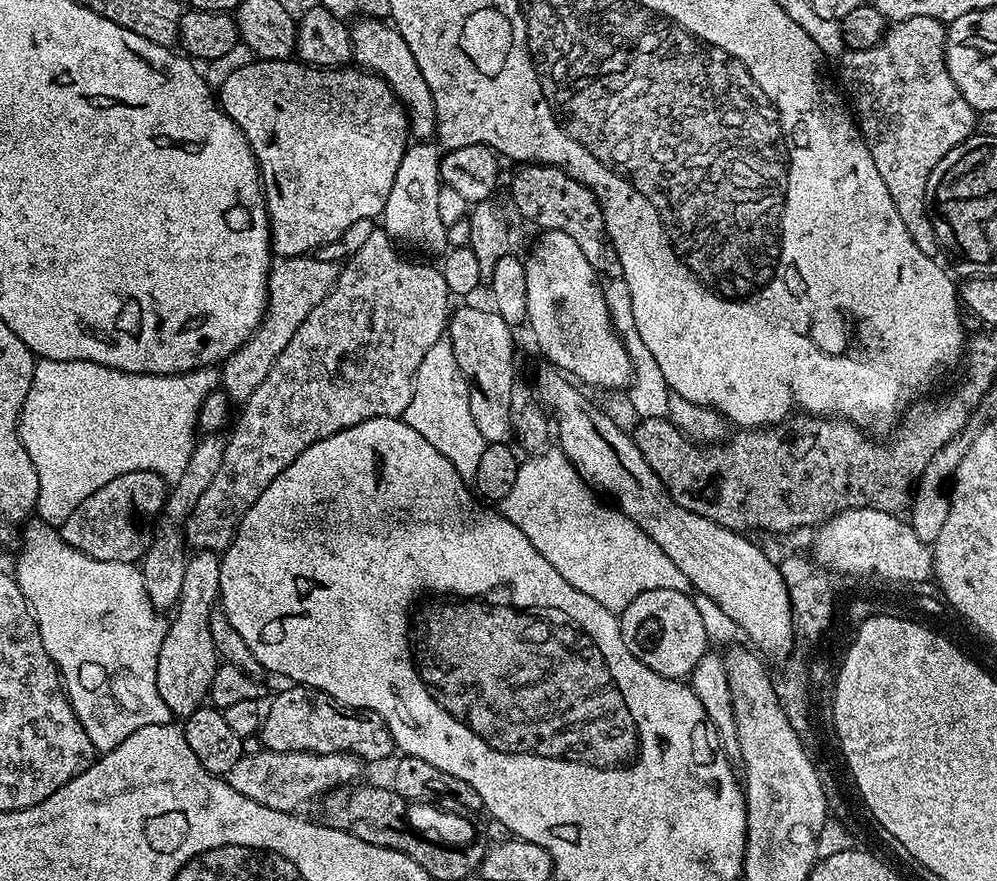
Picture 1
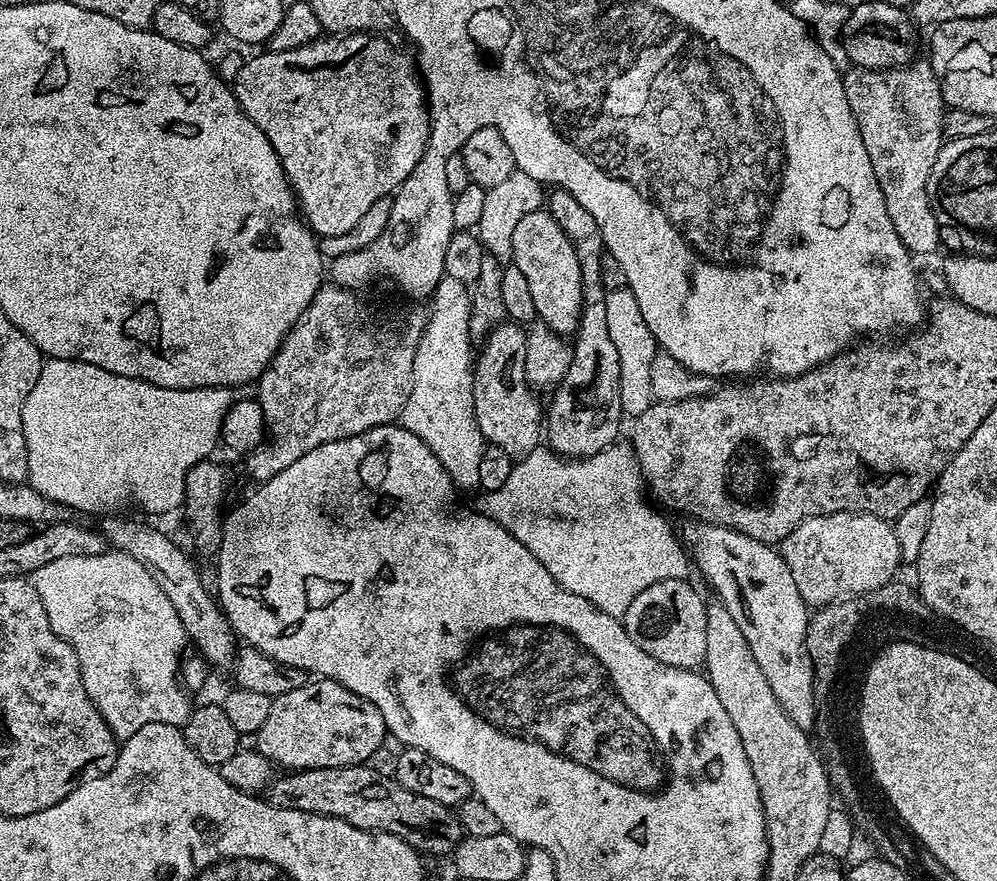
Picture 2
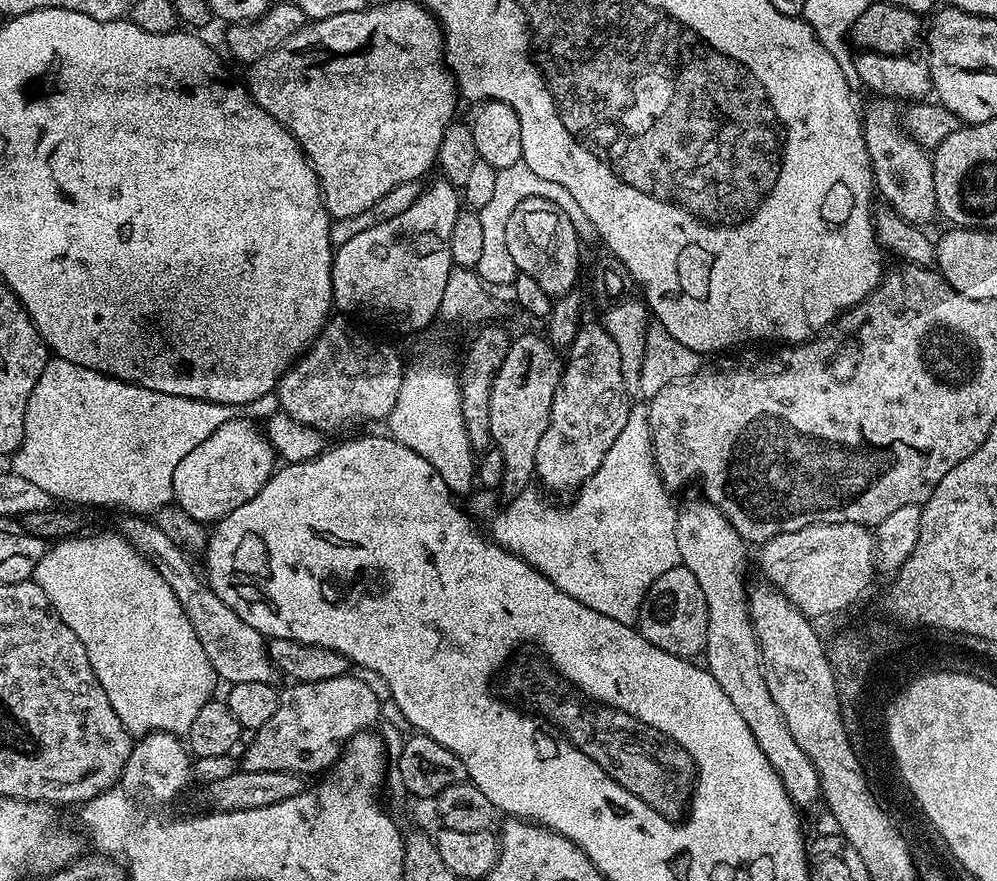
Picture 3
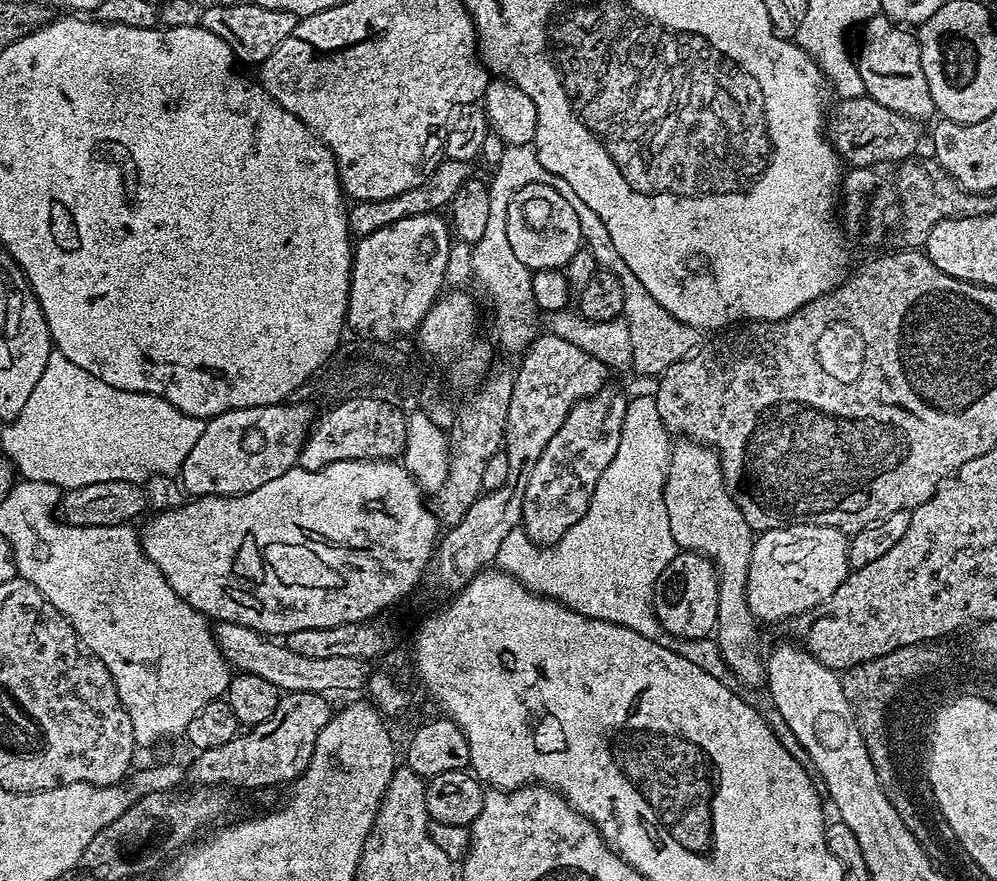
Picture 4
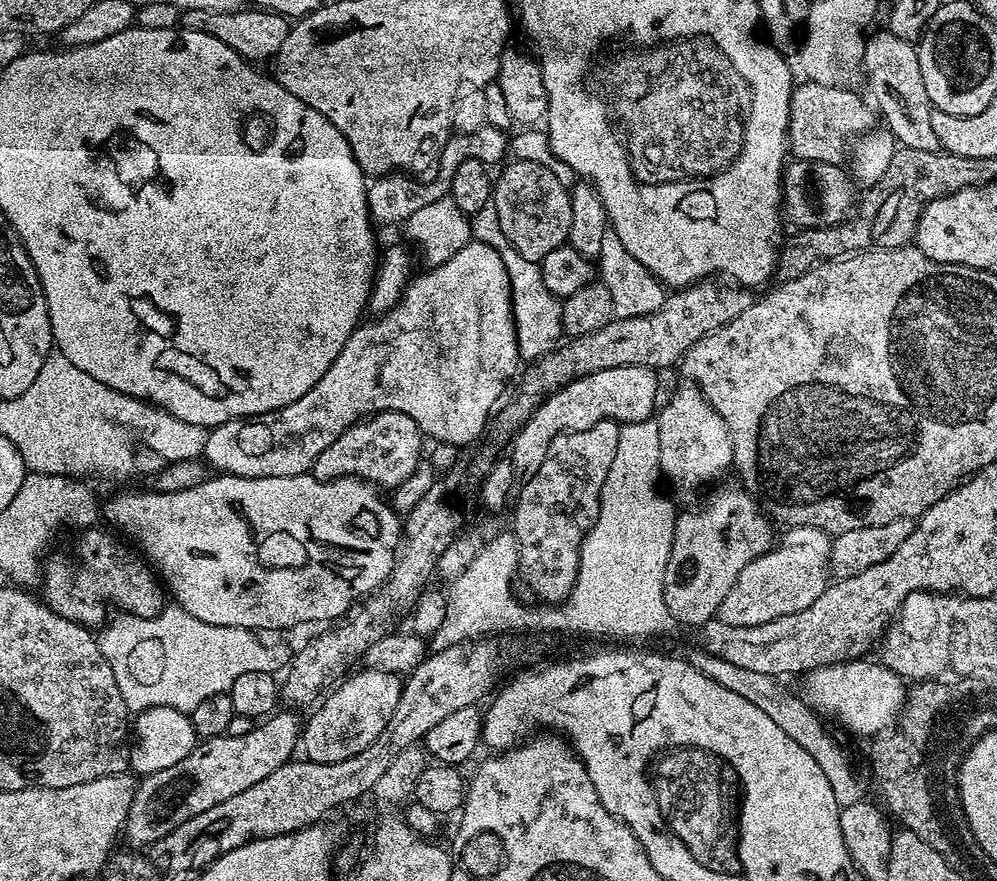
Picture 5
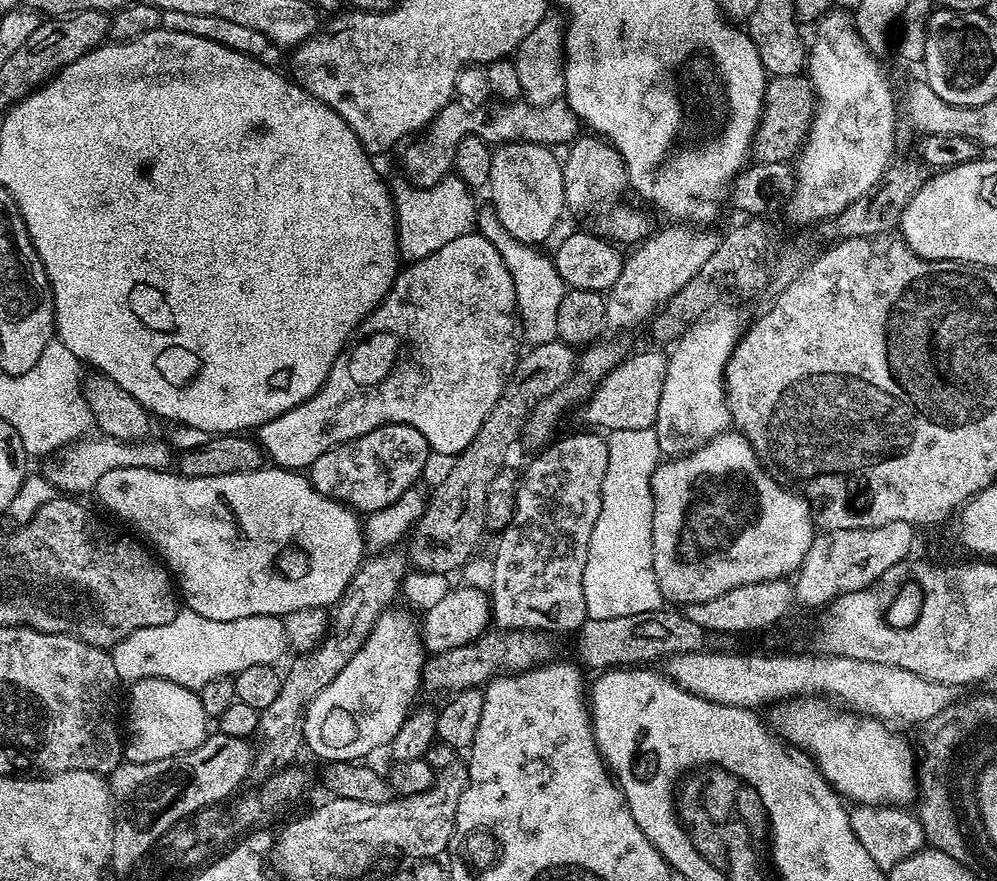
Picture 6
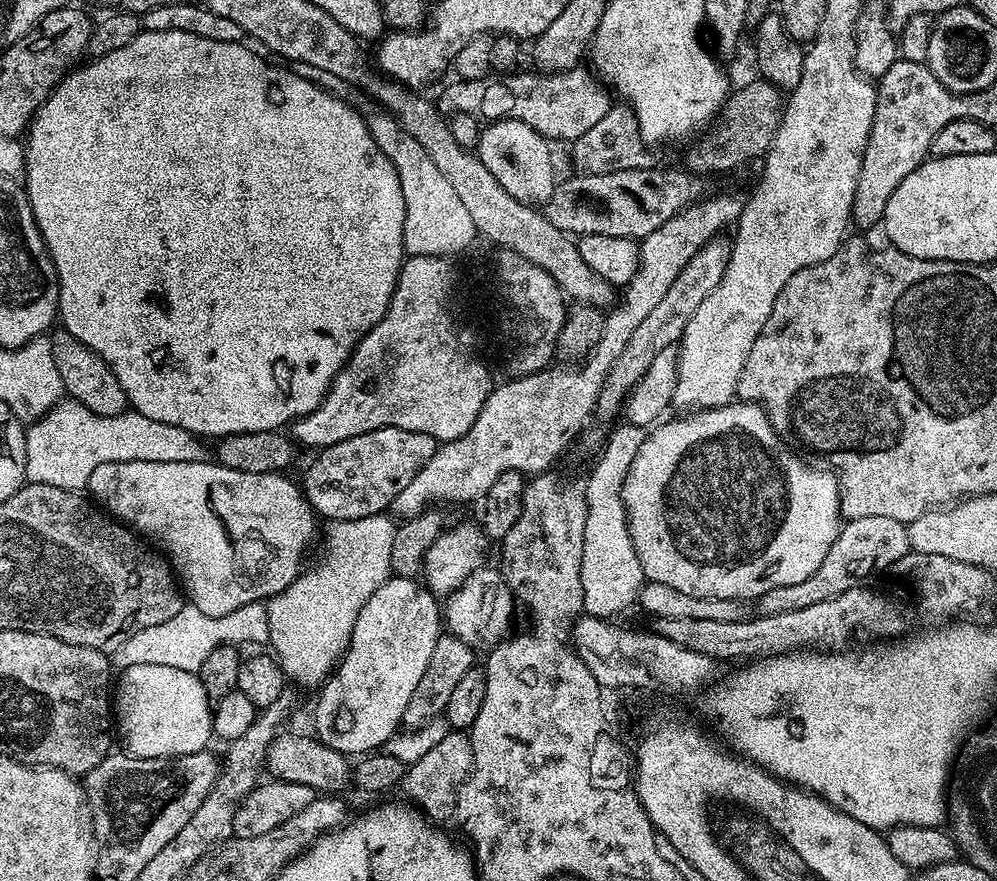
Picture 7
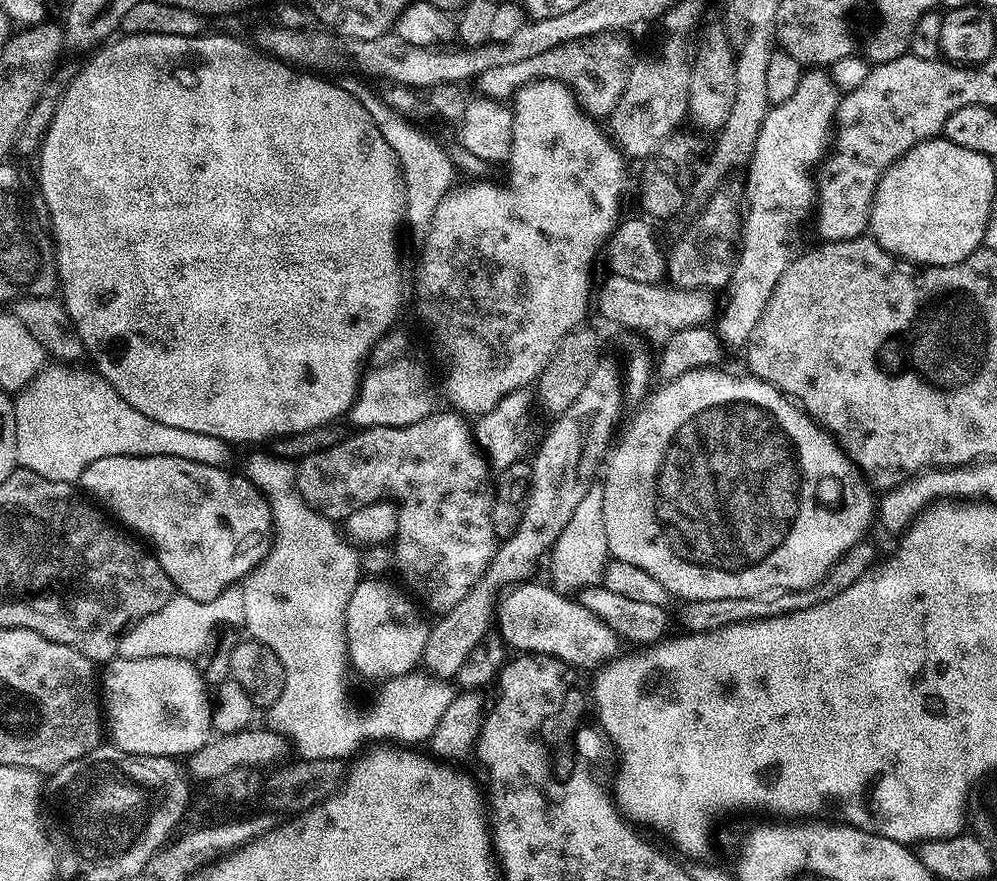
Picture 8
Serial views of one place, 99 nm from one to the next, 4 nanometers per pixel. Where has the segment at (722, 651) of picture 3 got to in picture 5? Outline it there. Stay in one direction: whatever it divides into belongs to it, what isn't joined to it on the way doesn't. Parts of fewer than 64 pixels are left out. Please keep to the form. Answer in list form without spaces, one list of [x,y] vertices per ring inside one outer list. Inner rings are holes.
[[[695,386],[680,388],[668,400],[668,405],[659,409],[655,417],[658,422],[658,450],[660,451],[660,470],[665,481],[668,480],[680,492],[696,492],[703,484],[711,485],[719,481],[724,471],[729,471],[732,463],[732,443],[726,422],[706,402],[706,398]]]

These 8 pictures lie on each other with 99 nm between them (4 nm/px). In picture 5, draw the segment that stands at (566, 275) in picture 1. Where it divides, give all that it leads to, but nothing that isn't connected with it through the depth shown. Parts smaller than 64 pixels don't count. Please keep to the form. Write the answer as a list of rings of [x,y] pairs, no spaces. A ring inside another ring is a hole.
[[[518,159],[511,163],[505,163],[499,169],[501,172],[495,177],[491,202],[497,207],[498,223],[510,246],[522,258],[539,262],[550,254],[550,250],[565,247],[571,228],[570,188],[559,181],[547,164]]]

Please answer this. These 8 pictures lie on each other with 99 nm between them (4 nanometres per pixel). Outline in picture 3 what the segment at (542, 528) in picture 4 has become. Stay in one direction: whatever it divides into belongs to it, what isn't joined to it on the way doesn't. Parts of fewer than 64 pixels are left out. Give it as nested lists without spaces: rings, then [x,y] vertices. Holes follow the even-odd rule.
[[[581,319],[578,334],[566,352],[566,363],[550,406],[548,425],[542,438],[538,438],[534,476],[545,484],[543,487],[549,493],[579,492],[594,470],[602,466],[606,450],[614,446],[614,438],[618,438],[622,426],[626,426],[630,407],[628,388],[617,343],[599,319]]]

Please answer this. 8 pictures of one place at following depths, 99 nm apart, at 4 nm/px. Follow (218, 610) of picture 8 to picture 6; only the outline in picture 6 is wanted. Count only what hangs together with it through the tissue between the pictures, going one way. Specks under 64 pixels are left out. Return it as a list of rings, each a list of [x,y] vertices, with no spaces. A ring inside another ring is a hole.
[[[187,610],[177,611],[176,617],[170,622],[166,622],[162,626],[150,626],[142,630],[134,630],[134,634],[130,634],[126,638],[122,638],[122,642],[118,642],[110,649],[112,653],[112,661],[114,662],[114,670],[120,676],[121,681],[135,682],[137,680],[145,680],[146,678],[162,678],[174,682],[178,686],[186,686],[187,688],[198,690],[202,686],[206,686],[206,682],[214,682],[218,678],[227,676],[235,677],[236,673],[247,670],[250,666],[266,666],[267,664],[275,665],[276,660],[280,660],[284,656],[284,651],[289,651],[288,630],[285,621],[278,616],[251,616],[250,618],[234,618],[230,622],[222,622],[214,618],[202,618],[202,614],[190,612]]]

